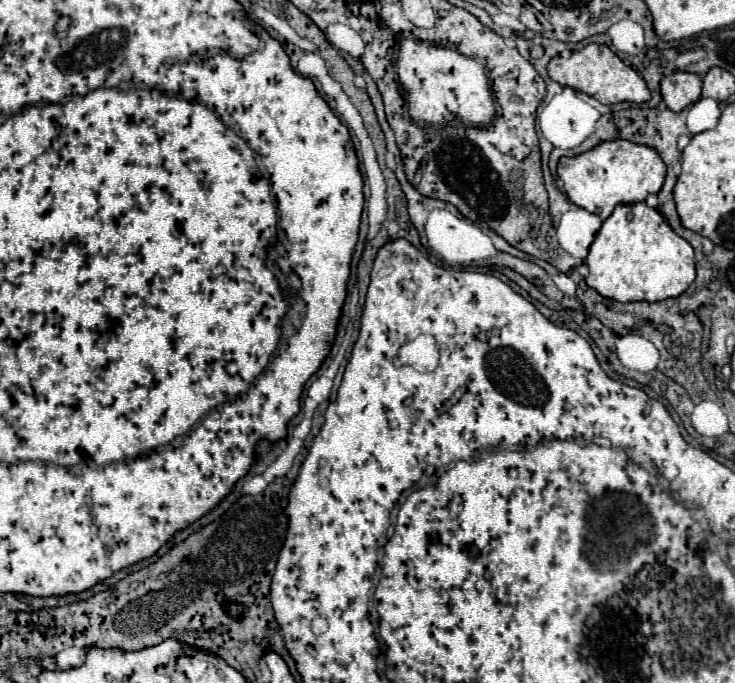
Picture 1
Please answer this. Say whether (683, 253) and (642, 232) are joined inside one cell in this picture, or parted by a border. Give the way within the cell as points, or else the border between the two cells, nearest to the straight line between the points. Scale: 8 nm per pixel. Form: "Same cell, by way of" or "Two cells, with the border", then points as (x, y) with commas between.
Same cell, by way of (679, 259), (664, 244)

